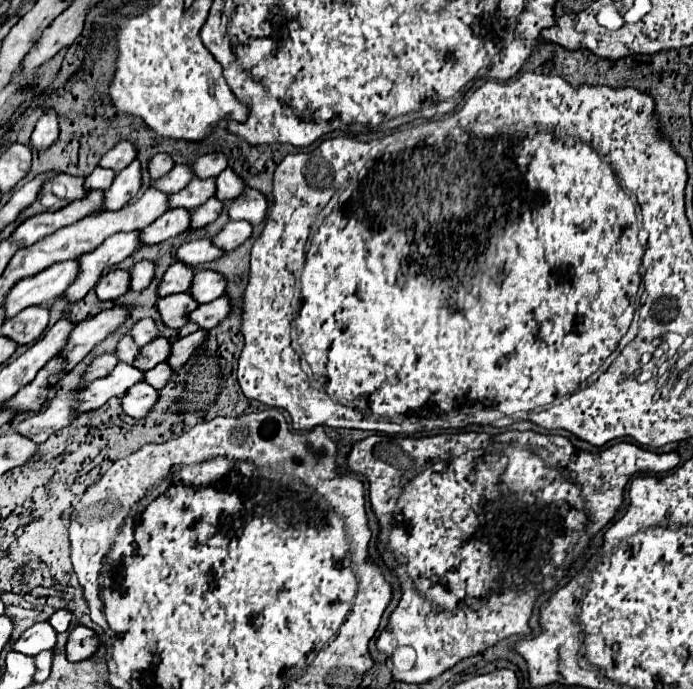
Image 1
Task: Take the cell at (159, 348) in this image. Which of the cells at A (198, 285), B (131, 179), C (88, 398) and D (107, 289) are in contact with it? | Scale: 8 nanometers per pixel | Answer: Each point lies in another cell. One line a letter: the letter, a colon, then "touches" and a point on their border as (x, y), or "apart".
A: apart
B: apart
C: touches (138, 368)
D: apart

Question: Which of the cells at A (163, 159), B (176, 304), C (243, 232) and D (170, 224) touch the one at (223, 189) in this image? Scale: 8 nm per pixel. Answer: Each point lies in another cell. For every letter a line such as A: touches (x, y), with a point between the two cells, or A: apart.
A: apart
B: apart
C: apart
D: apart

